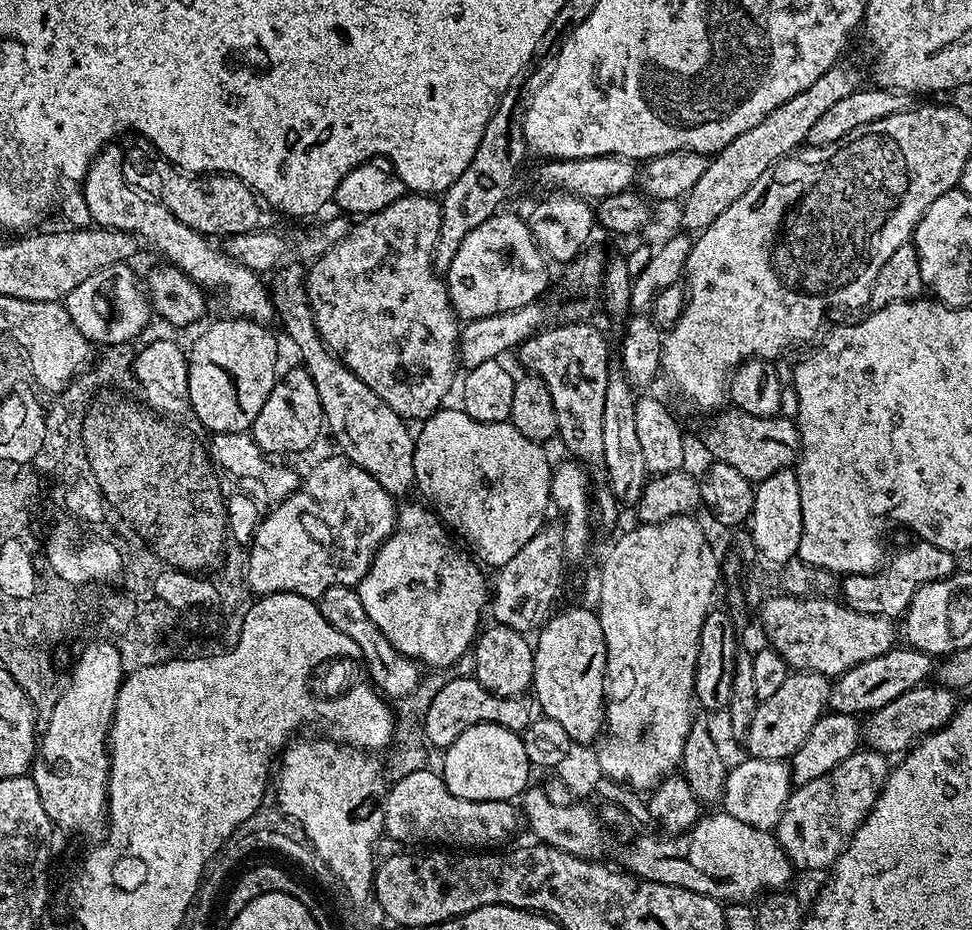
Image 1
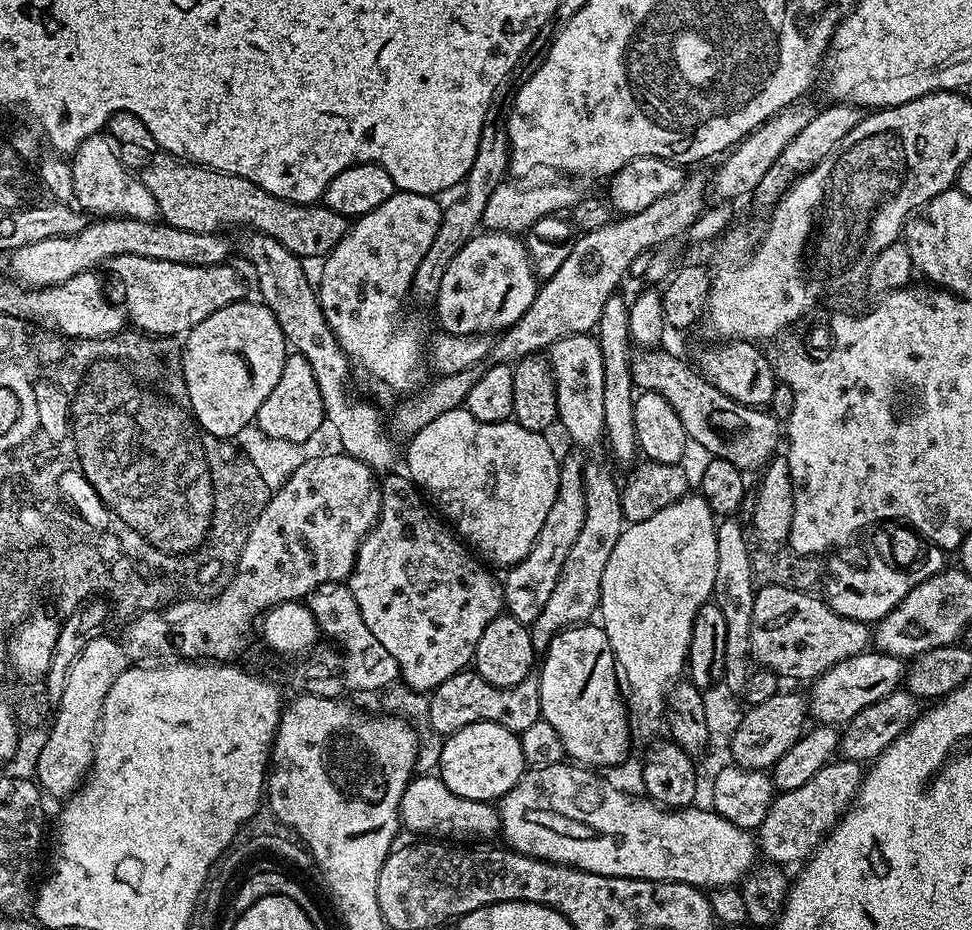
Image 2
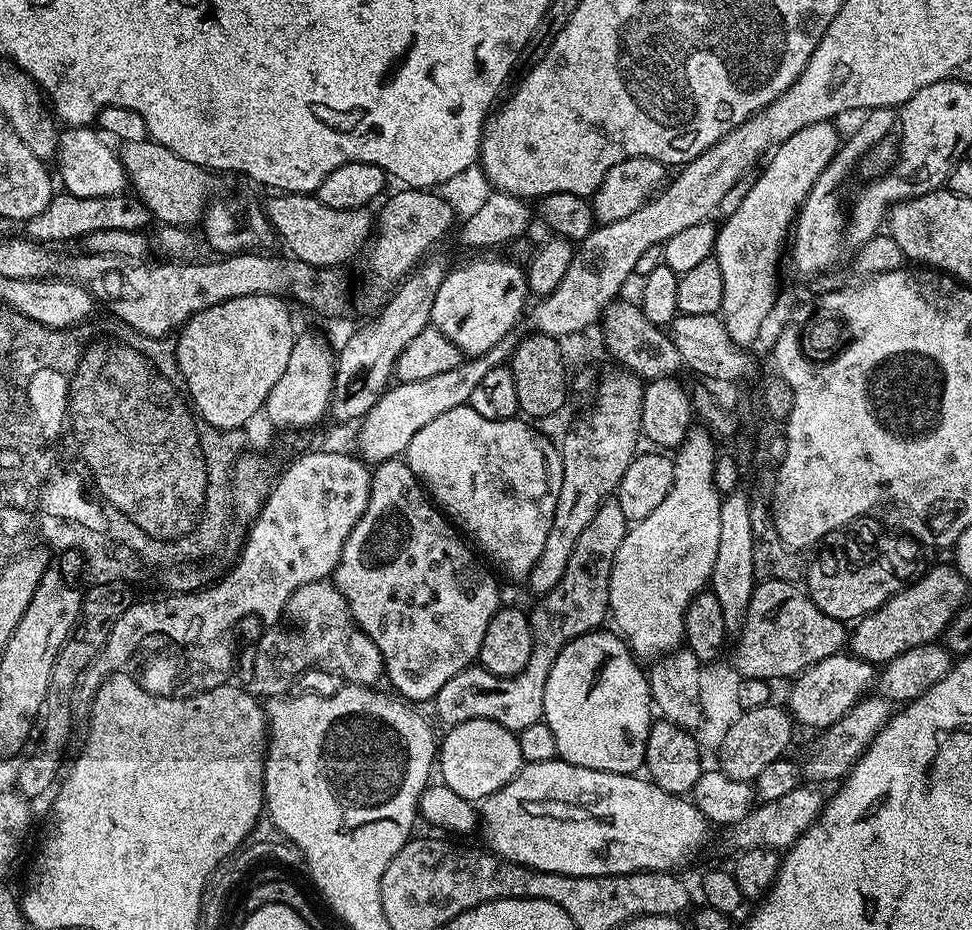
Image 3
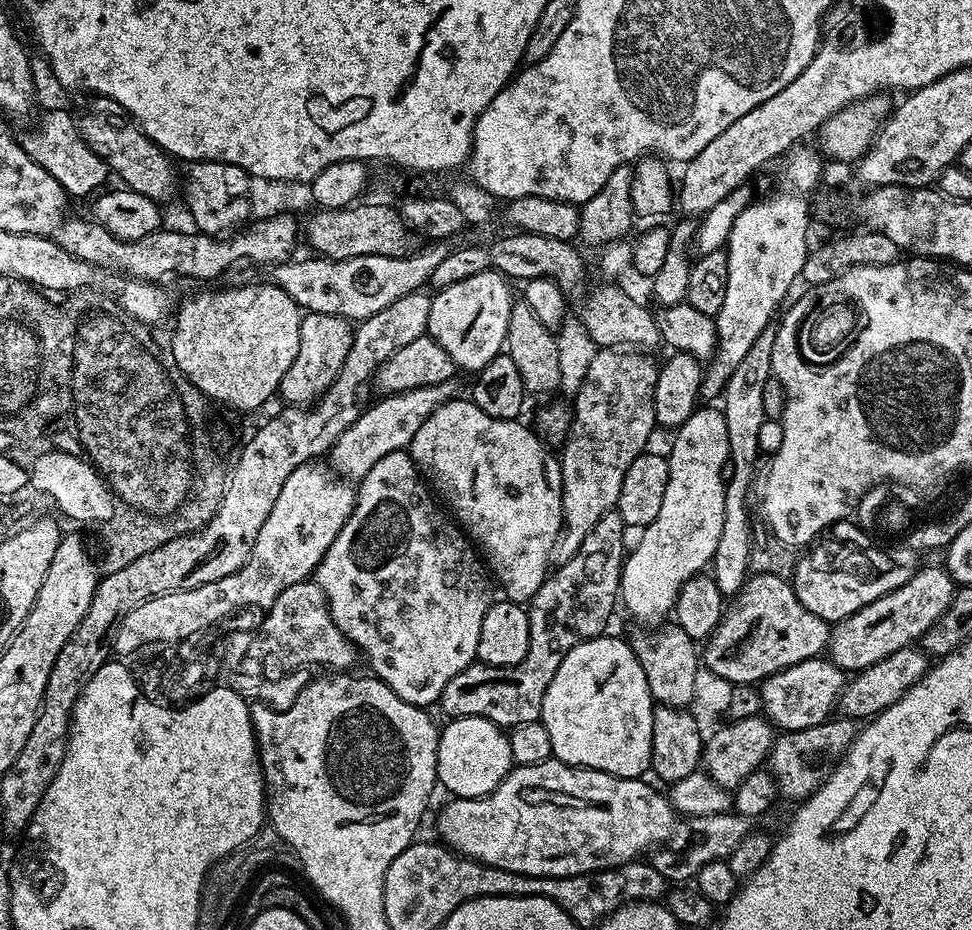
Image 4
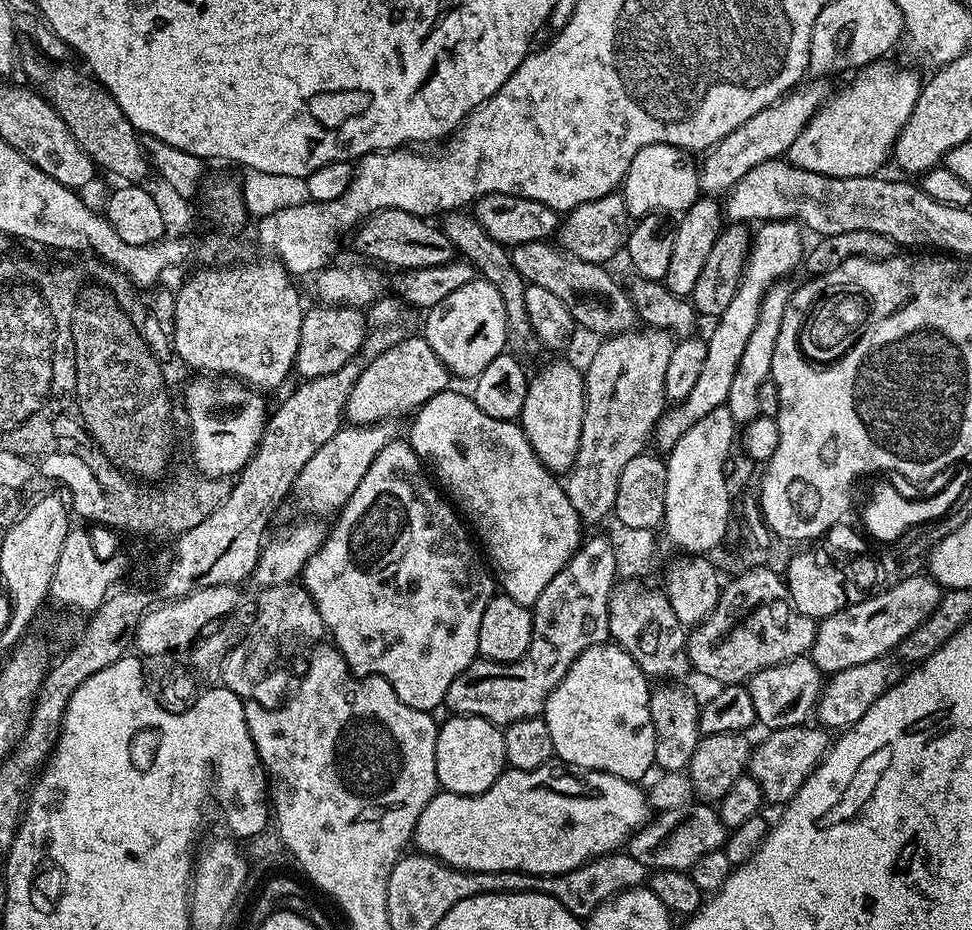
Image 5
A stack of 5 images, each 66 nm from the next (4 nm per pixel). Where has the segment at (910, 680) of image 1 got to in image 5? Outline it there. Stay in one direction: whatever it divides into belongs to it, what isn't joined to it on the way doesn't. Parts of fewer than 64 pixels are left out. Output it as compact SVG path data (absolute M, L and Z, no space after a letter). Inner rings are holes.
M807 655L795 656L778 666L766 666L766 670L758 670L758 674L746 681L746 687L750 698L754 698L756 719L761 725L765 724L765 729L798 726L816 711L820 700L822 673Z

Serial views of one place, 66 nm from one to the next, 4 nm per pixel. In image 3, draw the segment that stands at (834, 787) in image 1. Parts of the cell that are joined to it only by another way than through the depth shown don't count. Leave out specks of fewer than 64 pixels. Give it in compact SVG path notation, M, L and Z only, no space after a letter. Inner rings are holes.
M801 786L782 794L774 802L763 802L753 807L746 818L737 824L729 824L723 829L724 844L728 848L743 850L745 848L766 848L769 850L787 850L799 836L806 834L815 820L820 819L824 811L826 796L816 786Z

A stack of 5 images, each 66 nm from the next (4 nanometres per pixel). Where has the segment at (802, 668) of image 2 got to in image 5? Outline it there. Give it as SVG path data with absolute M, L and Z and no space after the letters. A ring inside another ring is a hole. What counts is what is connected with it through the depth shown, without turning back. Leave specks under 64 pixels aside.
M746 568L732 581L725 583L720 590L718 606L701 624L695 625L687 633L688 662L693 672L707 674L716 678L722 685L744 684L758 670L766 670L766 666L778 666L782 662L792 660L795 656L811 653L812 643L816 637L817 621L803 616L788 598L788 585L781 573L773 568Z

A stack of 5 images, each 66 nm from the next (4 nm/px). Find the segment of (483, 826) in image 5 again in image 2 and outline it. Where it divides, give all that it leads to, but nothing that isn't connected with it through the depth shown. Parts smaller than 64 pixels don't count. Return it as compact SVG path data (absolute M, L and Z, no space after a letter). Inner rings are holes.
M572 762L546 766L545 768L534 768L525 771L519 782L508 791L499 801L498 811L500 813L500 831L507 847L516 852L521 852L527 856L533 856L539 860L549 860L555 864L566 864L569 868L581 868L594 874L603 876L621 876L622 878L638 878L639 880L665 880L666 882L682 882L683 884L693 884L701 890L711 890L713 888L731 888L739 885L753 871L758 857L758 840L749 829L734 826L726 818L722 818L714 810L707 807L689 806L669 810L647 798L639 800L636 796L631 796L628 792L623 792L620 788L615 788L608 780L603 780L603 775L589 770L584 766L577 766Z

